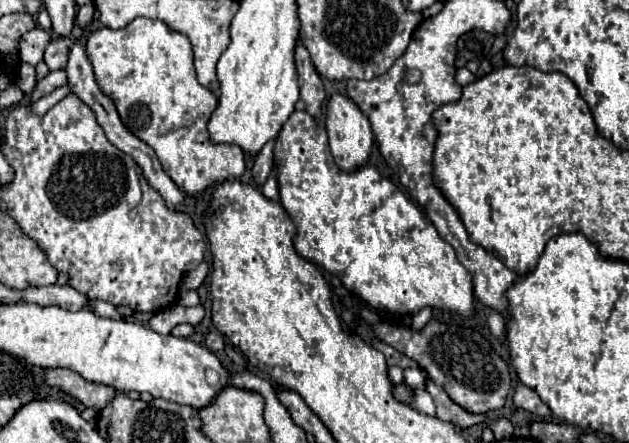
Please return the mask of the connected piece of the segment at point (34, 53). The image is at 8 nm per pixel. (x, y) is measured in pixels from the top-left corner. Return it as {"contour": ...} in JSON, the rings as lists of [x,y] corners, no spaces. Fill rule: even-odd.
{"contour":[[[40,26],[26,32],[20,40],[20,60],[36,66],[38,62],[44,60],[44,50],[46,50],[48,42],[50,42],[50,34]]]}

